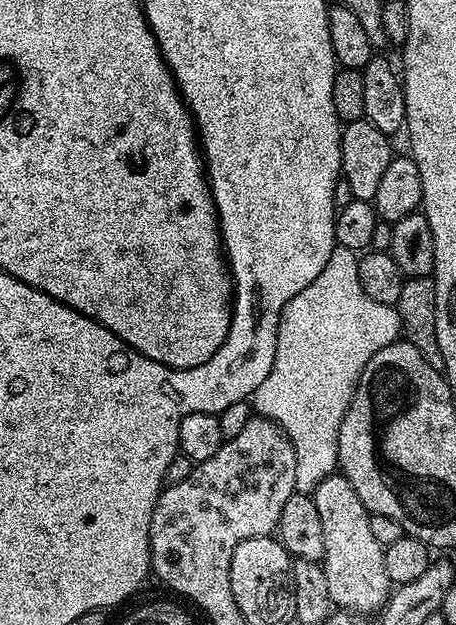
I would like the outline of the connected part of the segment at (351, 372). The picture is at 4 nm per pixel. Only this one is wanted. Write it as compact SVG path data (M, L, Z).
M335 245L332 256L328 256L328 264L324 264L324 269L320 271L320 276L316 276L316 280L312 280L312 284L308 284L308 288L304 288L304 292L299 292L297 296L292 296L292 300L288 300L288 304L280 316L280 328L276 340L276 360L272 360L272 372L268 372L267 378L261 382L260 388L256 388L256 392L252 395L253 413L280 424L280 428L284 428L288 440L292 440L292 448L296 452L296 484L294 489L299 494L313 495L320 480L324 480L329 474L338 470L338 429L344 420L344 412L348 412L348 404L356 392L360 376L364 372L368 360L372 360L372 356L376 356L376 352L380 352L380 348L388 348L388 344L399 341L402 334L402 325L398 319L397 309L388 304L380 304L380 300L372 300L372 296L368 296L368 292L364 292L364 288L360 284L358 260L359 255L355 251Z

